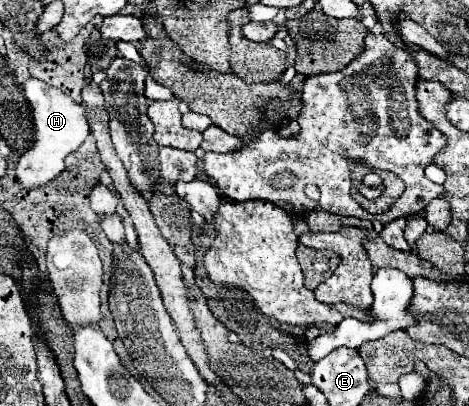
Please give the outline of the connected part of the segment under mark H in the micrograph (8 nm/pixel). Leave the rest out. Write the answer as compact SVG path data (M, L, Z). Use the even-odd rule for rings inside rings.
M27 78L23 82L25 98L33 112L33 124L35 124L35 144L23 152L23 156L17 162L17 180L23 190L35 190L47 182L51 182L57 174L65 168L65 156L69 152L75 152L79 144L89 134L89 124L85 118L85 106L77 104L69 96L65 96L59 88L53 88L37 78Z

